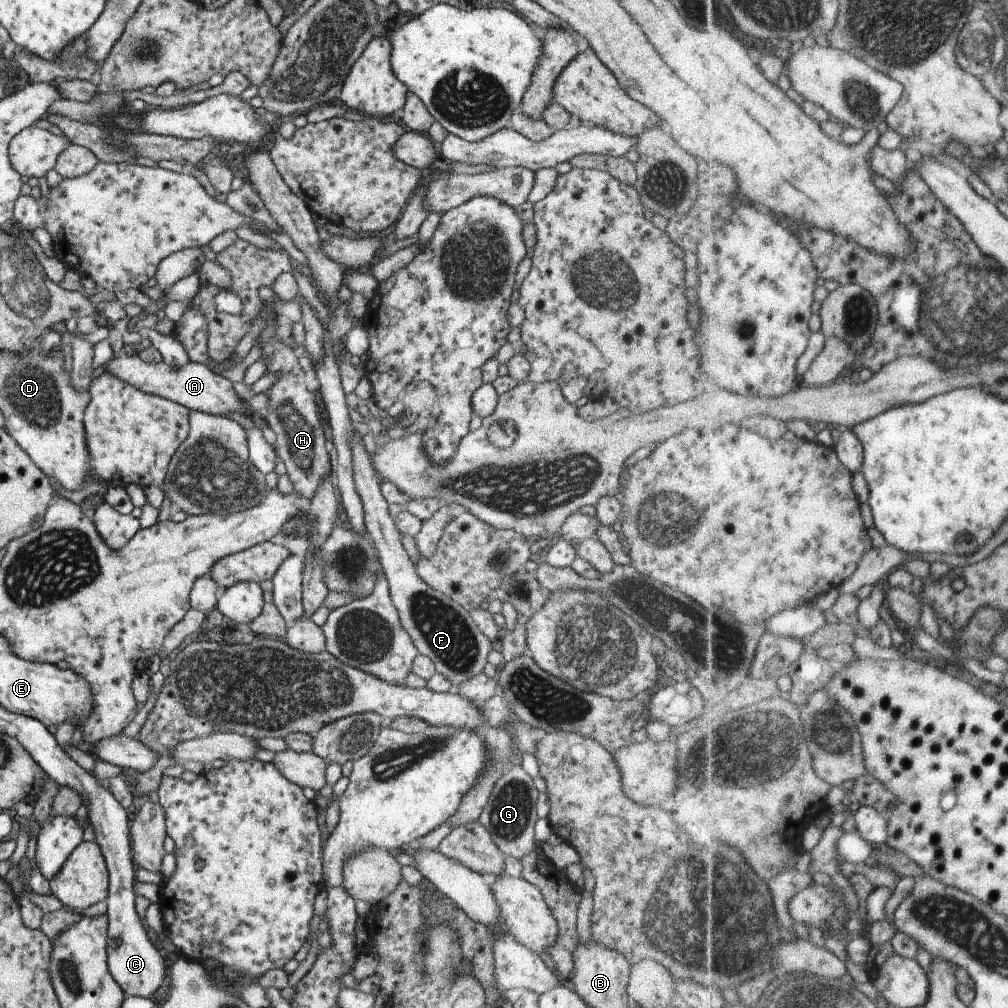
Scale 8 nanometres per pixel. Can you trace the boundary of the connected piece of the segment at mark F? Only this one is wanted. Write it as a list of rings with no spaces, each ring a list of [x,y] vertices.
[[[359,434],[351,436],[351,464],[354,487],[362,504],[364,528],[377,555],[383,576],[388,584],[388,593],[398,614],[402,629],[409,635],[415,650],[425,655],[437,673],[450,682],[452,691],[456,691],[461,682],[469,680],[483,672],[486,657],[491,651],[491,641],[481,631],[469,613],[457,602],[431,589],[417,576],[415,566],[410,561],[395,528],[393,517],[387,512],[386,499],[380,492],[380,484],[373,467],[369,463],[367,452]]]

